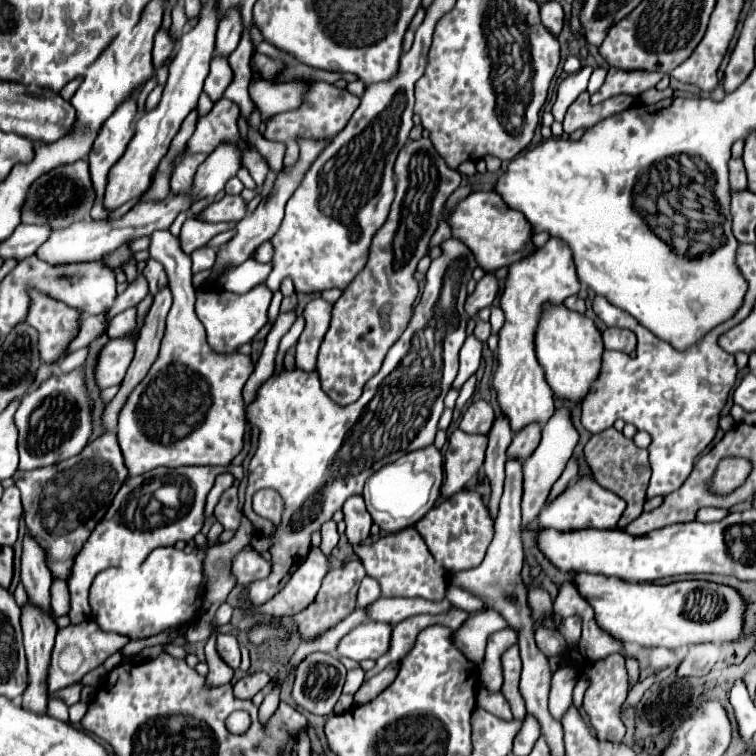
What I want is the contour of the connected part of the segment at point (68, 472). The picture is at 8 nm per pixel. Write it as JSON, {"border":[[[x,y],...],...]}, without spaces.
{"border":[[[105,432],[97,440],[89,442],[81,454],[69,460],[29,472],[17,470],[17,474],[13,474],[13,482],[21,490],[27,532],[43,546],[47,566],[55,580],[69,578],[73,558],[81,552],[81,546],[93,532],[93,526],[97,526],[105,516],[105,510],[125,480],[127,468],[123,464],[115,432]]]}

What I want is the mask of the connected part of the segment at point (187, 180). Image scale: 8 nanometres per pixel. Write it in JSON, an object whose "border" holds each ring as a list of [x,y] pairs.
{"border":[[[187,154],[183,156],[175,168],[173,168],[173,174],[171,174],[171,190],[175,194],[183,194],[191,188],[193,184],[193,176],[197,172],[197,166],[207,158],[207,154]]]}

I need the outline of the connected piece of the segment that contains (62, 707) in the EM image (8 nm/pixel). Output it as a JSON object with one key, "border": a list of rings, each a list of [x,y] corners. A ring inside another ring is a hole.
{"border":[[[49,698],[47,714],[61,721],[69,720],[69,708],[59,699]]]}

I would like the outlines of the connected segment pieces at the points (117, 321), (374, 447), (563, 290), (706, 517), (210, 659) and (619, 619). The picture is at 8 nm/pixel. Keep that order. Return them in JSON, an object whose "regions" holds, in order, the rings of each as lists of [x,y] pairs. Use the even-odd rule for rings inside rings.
{"regions":[[[[137,308],[133,310],[125,310],[117,316],[113,316],[113,320],[109,322],[107,334],[109,338],[125,338],[125,336],[133,336],[135,334],[135,316],[137,316]]],[[[449,238],[441,244],[443,254],[431,262],[431,268],[427,272],[427,284],[421,294],[419,304],[413,308],[413,318],[401,338],[395,342],[395,346],[389,348],[381,370],[365,384],[363,394],[357,402],[349,406],[339,406],[335,404],[319,384],[319,374],[305,372],[305,370],[281,370],[279,374],[273,374],[261,384],[261,390],[257,392],[257,398],[247,406],[247,420],[259,428],[259,444],[257,450],[249,462],[249,474],[247,474],[247,492],[245,492],[245,504],[243,504],[243,514],[249,518],[249,522],[255,528],[255,534],[269,534],[273,538],[273,546],[269,548],[271,552],[271,574],[263,580],[257,580],[251,584],[249,590],[249,600],[257,606],[265,604],[271,600],[295,574],[297,566],[305,562],[311,546],[311,534],[319,530],[325,522],[331,520],[335,510],[343,506],[343,502],[353,496],[363,492],[365,480],[377,472],[381,466],[387,462],[395,462],[403,454],[411,450],[425,448],[433,444],[435,432],[437,432],[437,422],[443,412],[443,400],[447,390],[451,388],[457,368],[459,368],[459,348],[467,337],[467,314],[463,310],[465,298],[467,298],[467,282],[472,278],[472,272],[477,267],[477,262],[469,248],[465,248],[459,240]],[[457,264],[467,264],[467,268],[459,270],[459,280],[457,280],[457,292],[451,304],[441,302],[441,290],[443,290],[443,278],[451,266]],[[261,488],[273,488],[279,492],[283,498],[283,514],[281,514],[281,526],[273,526],[273,522],[257,516],[251,508],[251,498],[257,490]],[[313,512],[313,520],[307,518],[307,514]],[[295,520],[301,522],[299,528],[293,528]]],[[[549,238],[547,244],[533,254],[513,262],[507,272],[505,286],[499,296],[499,308],[505,314],[505,322],[499,330],[497,348],[497,368],[493,372],[493,390],[497,392],[497,402],[501,414],[509,420],[513,432],[537,422],[547,424],[555,412],[553,390],[545,380],[545,372],[535,358],[535,328],[545,302],[563,302],[567,296],[579,292],[579,282],[575,274],[575,264],[569,246],[557,238]]],[[[705,507],[705,508],[701,508],[697,512],[696,520],[703,523],[720,521],[721,518],[723,518],[723,516],[727,516],[728,513],[729,512],[726,509]]],[[[211,634],[211,638],[205,644],[205,656],[207,656],[207,666],[209,666],[209,672],[205,676],[205,686],[217,688],[217,686],[229,684],[235,672],[229,670],[229,666],[219,658],[215,650],[215,634]]],[[[579,572],[579,574],[571,576],[571,580],[577,586],[579,594],[595,610],[595,620],[597,620],[599,628],[623,642],[635,642],[645,648],[651,648],[651,646],[681,648],[685,644],[697,644],[697,642],[733,642],[741,636],[745,602],[739,596],[739,592],[729,586],[697,582],[697,580],[671,582],[667,586],[657,586],[657,584],[649,584],[649,582],[631,584],[621,578],[609,578],[609,576],[591,574],[591,572]]]]}

